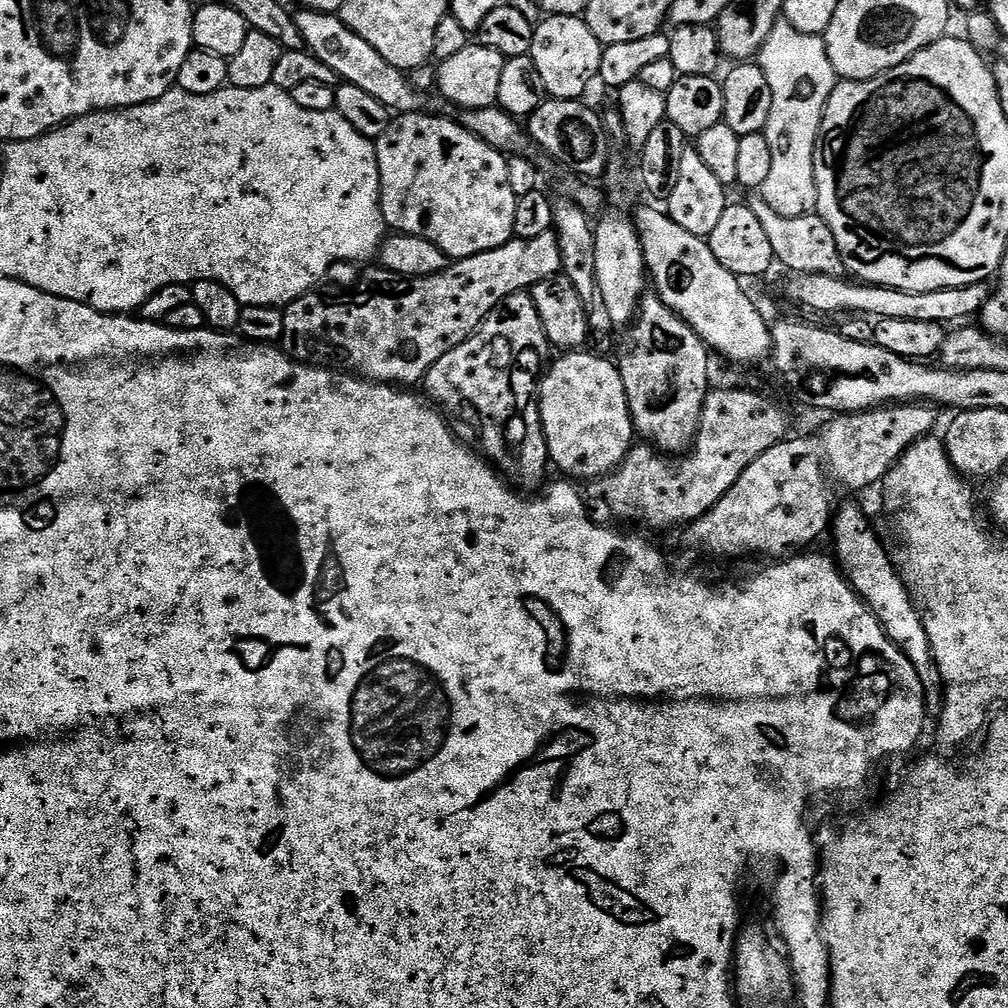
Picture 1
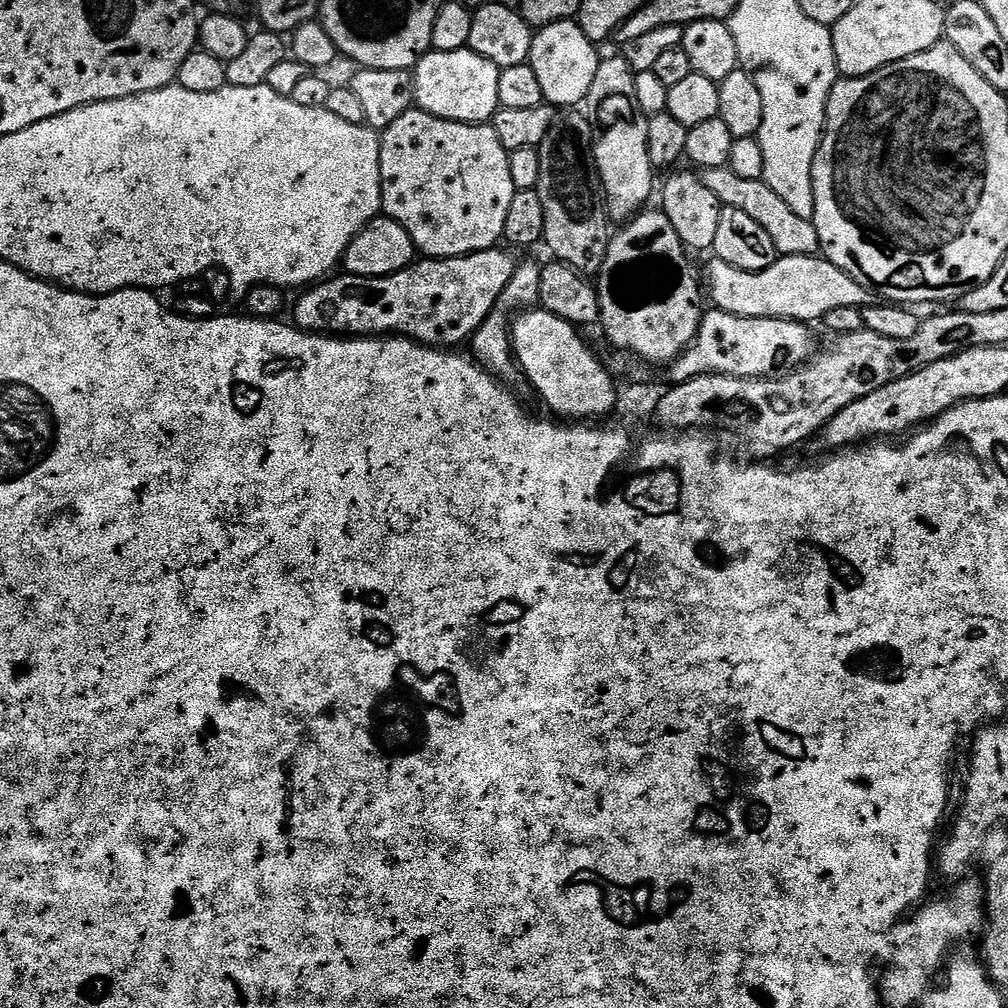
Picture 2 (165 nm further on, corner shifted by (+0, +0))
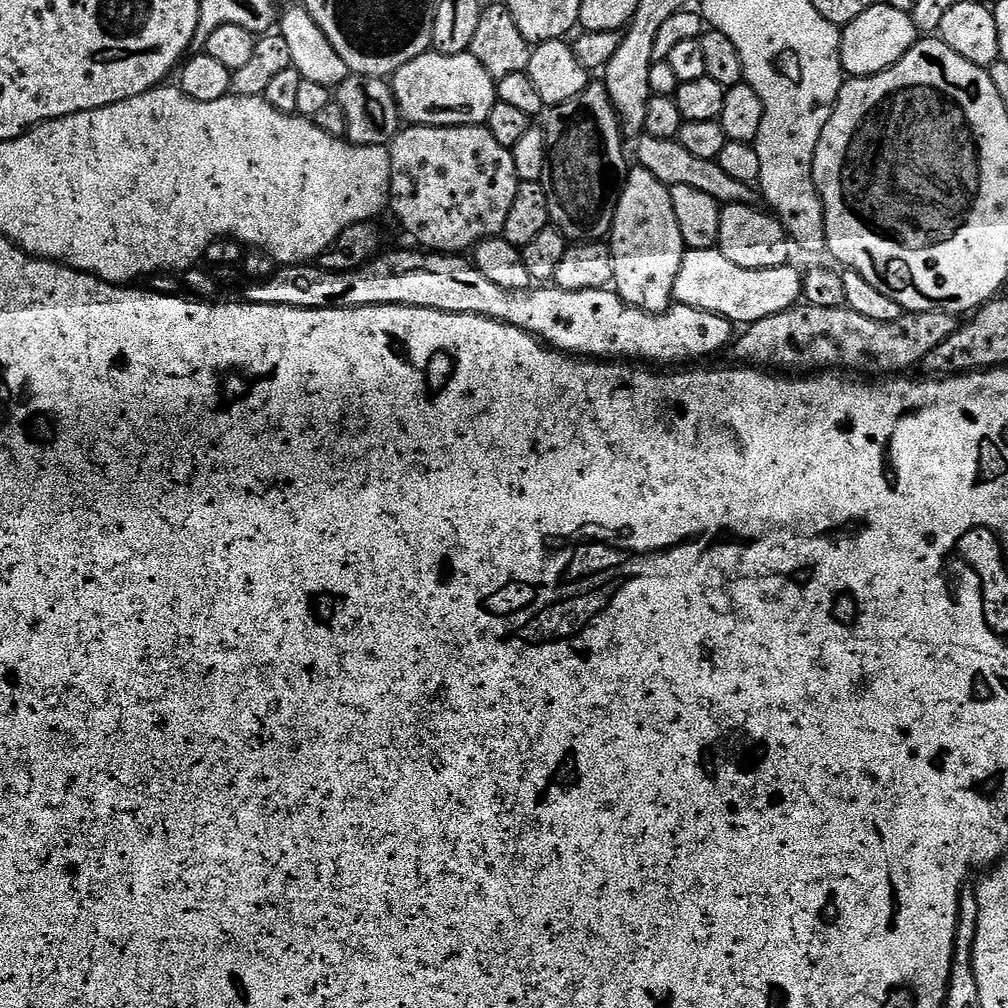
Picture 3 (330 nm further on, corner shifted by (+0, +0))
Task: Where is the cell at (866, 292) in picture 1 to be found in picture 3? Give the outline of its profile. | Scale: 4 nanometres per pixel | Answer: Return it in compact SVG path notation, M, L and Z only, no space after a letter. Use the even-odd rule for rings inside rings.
M719 247L707 248L706 250L694 250L693 248L687 249L682 258L682 266L678 270L678 278L674 282L674 290L672 291L672 299L677 304L685 304L686 306L694 306L698 310L706 310L710 314L718 314L722 318L732 321L736 326L747 326L758 322L762 318L770 318L770 314L782 314L782 310L790 310L795 304L801 303L802 293L804 290L804 278L801 269L792 268L791 263L783 264L777 268L770 270L750 270L742 266L734 266L734 262L730 262L730 258L726 258L726 254L720 252Z

